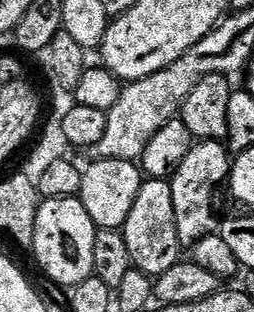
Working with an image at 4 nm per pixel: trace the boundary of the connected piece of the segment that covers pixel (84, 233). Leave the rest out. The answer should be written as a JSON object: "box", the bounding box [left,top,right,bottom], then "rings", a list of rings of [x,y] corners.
{"box":[30,196,98,287],"rings":[[[79,196],[49,197],[41,200],[36,213],[34,239],[30,246],[36,252],[36,261],[44,268],[44,273],[56,285],[75,287],[93,276],[94,247],[98,228],[86,211]]]}

